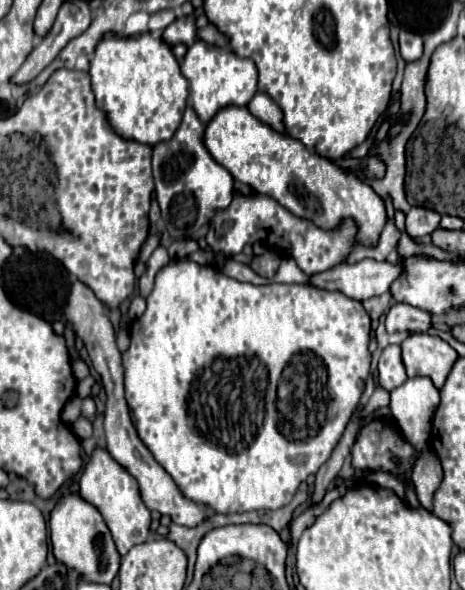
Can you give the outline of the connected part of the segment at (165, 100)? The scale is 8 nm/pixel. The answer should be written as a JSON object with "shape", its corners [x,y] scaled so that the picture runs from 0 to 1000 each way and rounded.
{"shape":[[[310,56],[297,66],[224,59],[224,66],[211,73],[202,97],[194,103],[194,131],[198,131],[198,154],[206,164],[206,178],[228,192],[237,215],[262,236],[310,242],[323,249],[370,236],[370,229],[378,225],[378,219],[387,212],[391,192],[400,185],[404,137],[387,124],[387,110],[378,103],[370,83],[348,66],[335,66],[323,56]]]}

